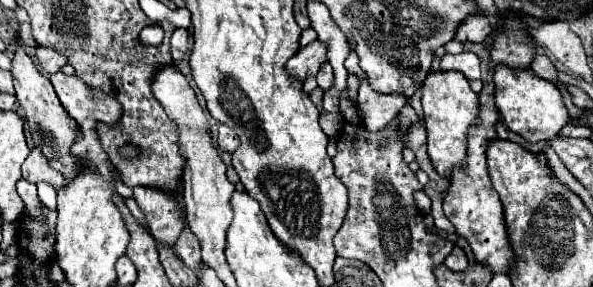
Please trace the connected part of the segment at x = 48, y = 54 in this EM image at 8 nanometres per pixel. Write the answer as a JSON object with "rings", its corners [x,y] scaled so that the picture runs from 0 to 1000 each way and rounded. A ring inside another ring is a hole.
{"rings":[[[62,160],[62,209],[79,258],[89,258],[113,223],[113,202],[106,188],[99,188],[89,167],[73,167],[73,160]]]}

